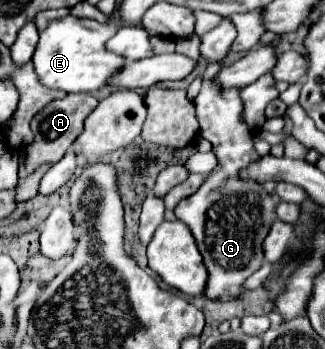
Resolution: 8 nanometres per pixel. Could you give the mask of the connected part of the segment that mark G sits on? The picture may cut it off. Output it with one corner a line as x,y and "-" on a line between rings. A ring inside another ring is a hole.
227,18
215,30
201,36
201,56
205,58
207,66
203,70
205,80
201,92
195,98
195,116
199,122
199,134
213,144
217,168
205,178
195,194
175,206
175,216
191,228
201,250
209,272
203,296
213,302
227,302
237,298
243,292
245,280
261,268
265,260
263,238
267,238
273,222
277,220
275,206
279,204
279,198
265,192
261,182
241,178
241,170
251,162
257,162
261,156
257,154
251,140
253,130
243,120
243,100
239,90
219,90
219,86
211,82
235,36
235,26
231,26

